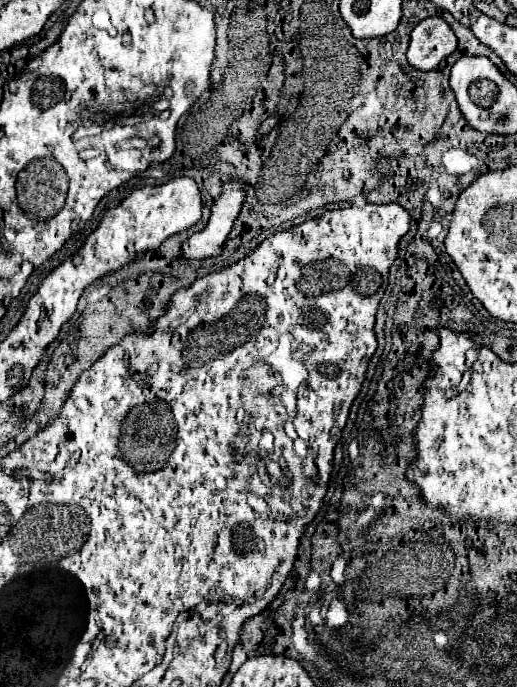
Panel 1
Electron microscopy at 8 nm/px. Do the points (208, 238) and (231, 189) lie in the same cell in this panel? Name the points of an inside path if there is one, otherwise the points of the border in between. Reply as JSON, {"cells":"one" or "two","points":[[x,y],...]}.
{"cells":"one","points":[[218,214]]}

